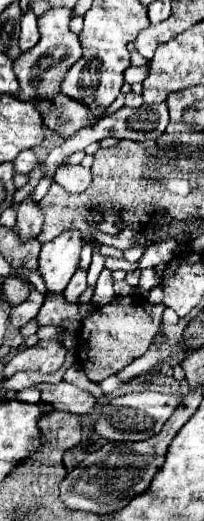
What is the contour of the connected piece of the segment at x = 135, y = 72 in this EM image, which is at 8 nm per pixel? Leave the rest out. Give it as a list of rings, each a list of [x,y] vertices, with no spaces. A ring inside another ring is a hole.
[[[148,64],[146,66],[129,66],[126,70],[126,82],[134,84],[134,82],[144,82],[144,78],[148,76]]]

